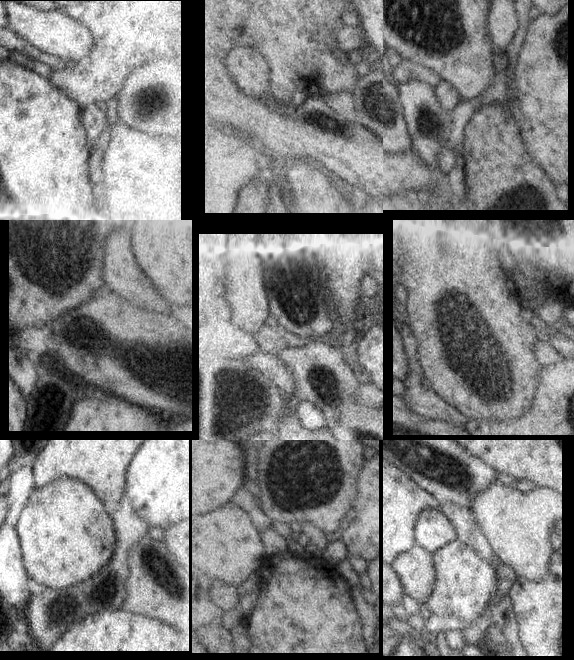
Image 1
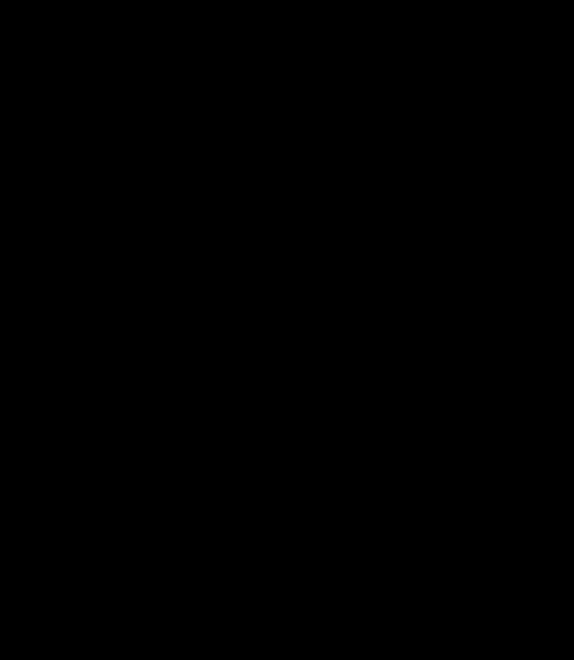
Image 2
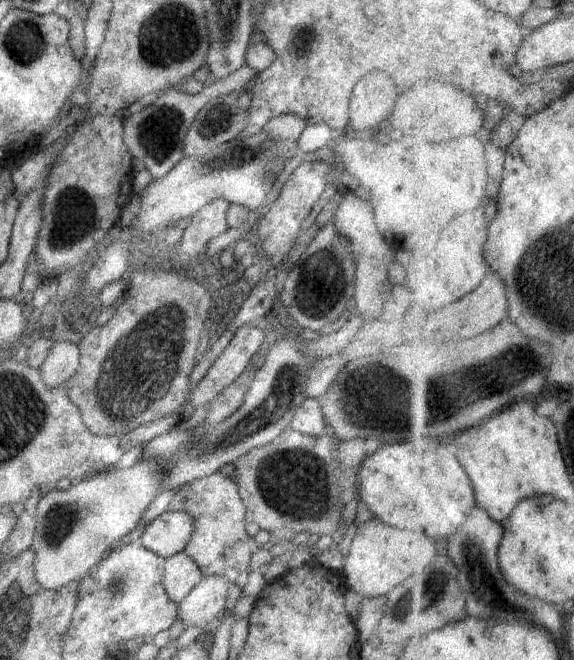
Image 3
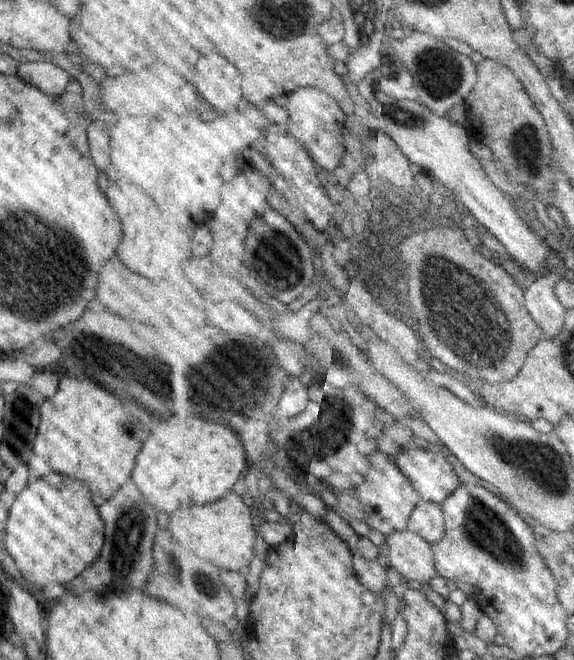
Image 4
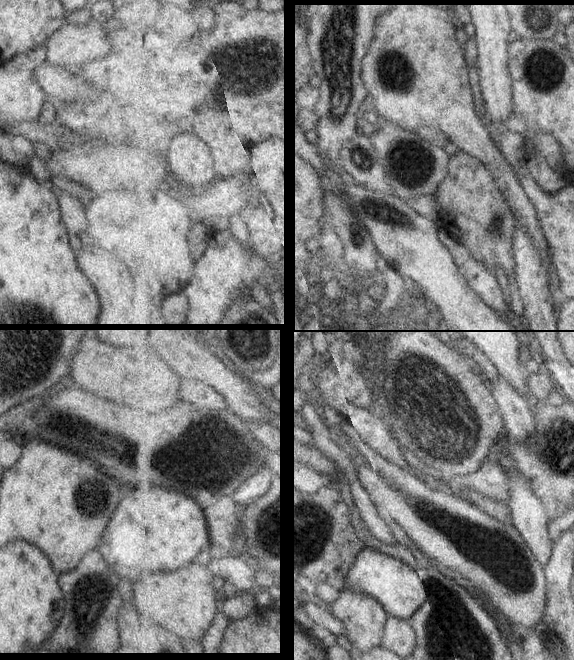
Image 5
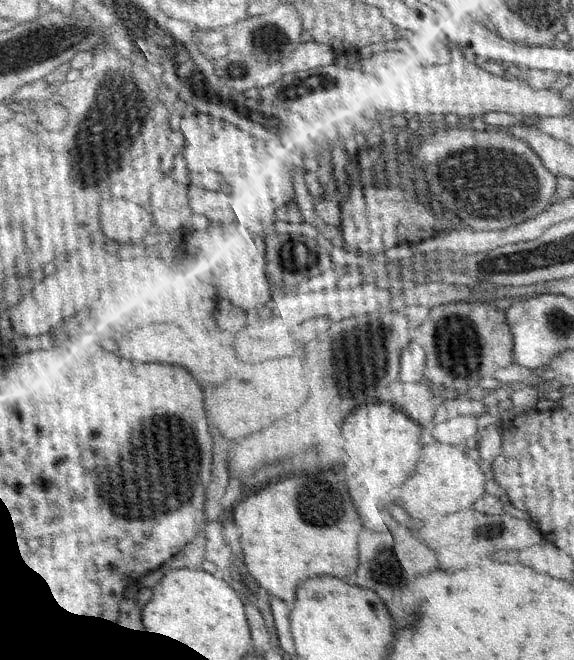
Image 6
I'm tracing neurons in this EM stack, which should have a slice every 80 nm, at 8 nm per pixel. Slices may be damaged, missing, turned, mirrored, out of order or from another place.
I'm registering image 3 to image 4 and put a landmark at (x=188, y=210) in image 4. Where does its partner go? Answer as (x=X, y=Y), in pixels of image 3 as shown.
(x=404, y=232)

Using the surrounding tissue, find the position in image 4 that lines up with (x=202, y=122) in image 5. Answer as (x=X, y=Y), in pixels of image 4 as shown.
(x=229, y=47)

